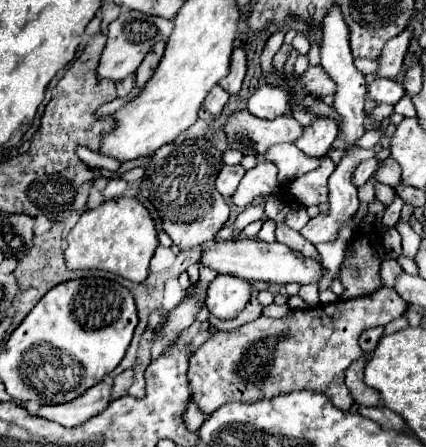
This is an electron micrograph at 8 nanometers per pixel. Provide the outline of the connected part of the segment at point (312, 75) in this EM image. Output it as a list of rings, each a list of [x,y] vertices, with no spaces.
[[[310,66],[304,74],[302,74],[302,84],[308,92],[316,94],[316,96],[332,96],[336,92],[336,84],[332,84],[330,76],[324,74],[324,70],[318,66]]]

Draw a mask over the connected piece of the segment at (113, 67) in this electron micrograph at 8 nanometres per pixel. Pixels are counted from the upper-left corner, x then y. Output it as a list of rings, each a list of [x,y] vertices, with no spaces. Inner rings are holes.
[[[124,10],[114,22],[110,22],[108,26],[108,42],[106,48],[102,52],[100,58],[100,66],[98,66],[98,78],[110,78],[110,80],[124,80],[126,76],[134,74],[136,68],[140,66],[140,60],[144,60],[144,56],[152,50],[152,44],[156,44],[156,40],[168,40],[168,36],[172,34],[174,22],[172,20],[164,20],[164,18],[156,18],[156,16],[138,16],[138,12],[132,10]]]

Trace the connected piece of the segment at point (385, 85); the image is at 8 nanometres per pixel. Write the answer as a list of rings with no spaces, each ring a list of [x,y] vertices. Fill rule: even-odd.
[[[374,78],[368,86],[368,96],[374,102],[386,102],[386,104],[396,104],[404,96],[404,88],[400,82],[390,80],[390,78]]]

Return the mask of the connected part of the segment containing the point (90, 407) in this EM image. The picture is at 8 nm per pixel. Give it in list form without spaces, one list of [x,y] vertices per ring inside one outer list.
[[[100,382],[72,402],[58,404],[58,406],[42,406],[38,416],[52,420],[52,422],[58,422],[58,424],[68,426],[68,428],[80,426],[86,420],[90,420],[92,416],[100,414],[108,406],[110,392],[112,392],[112,384]]]

